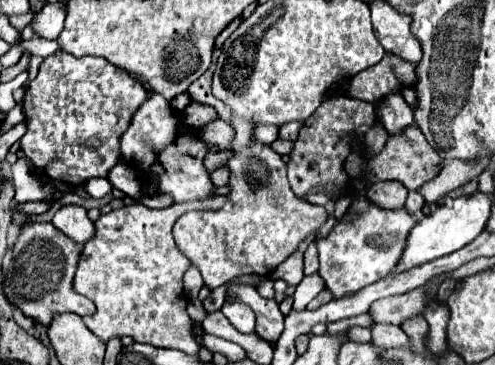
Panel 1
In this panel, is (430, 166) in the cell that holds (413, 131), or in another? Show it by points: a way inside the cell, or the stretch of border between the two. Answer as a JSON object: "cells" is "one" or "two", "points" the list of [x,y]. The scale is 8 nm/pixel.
{"cells":"one","points":[[429,162]]}

